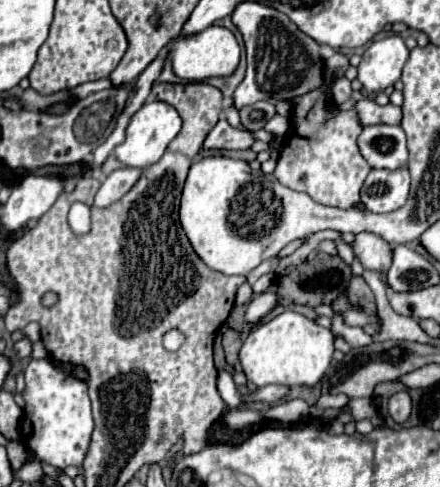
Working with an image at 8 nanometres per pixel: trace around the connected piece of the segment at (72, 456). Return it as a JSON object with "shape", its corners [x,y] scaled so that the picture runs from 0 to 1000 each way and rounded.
{"shape":[[[73,737],[57,758],[57,852],[52,852],[52,901],[61,918],[84,930],[84,943],[107,947],[120,959],[152,959],[175,955],[184,959],[189,934],[202,918],[202,901],[211,889],[211,856],[207,856],[207,828],[198,811],[193,782],[180,782],[161,770],[148,770],[143,760],[111,737]]]}

